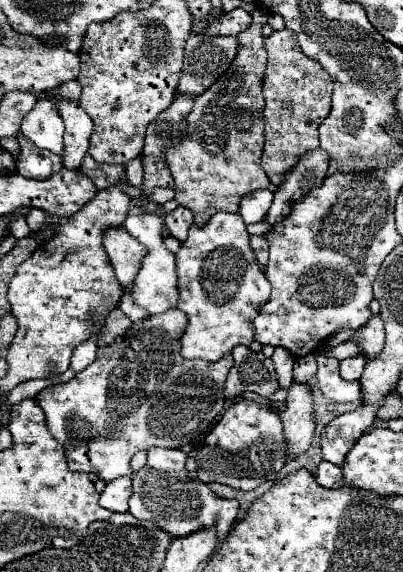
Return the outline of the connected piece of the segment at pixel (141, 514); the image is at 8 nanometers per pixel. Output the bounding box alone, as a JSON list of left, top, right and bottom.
[129,447,239,541]

